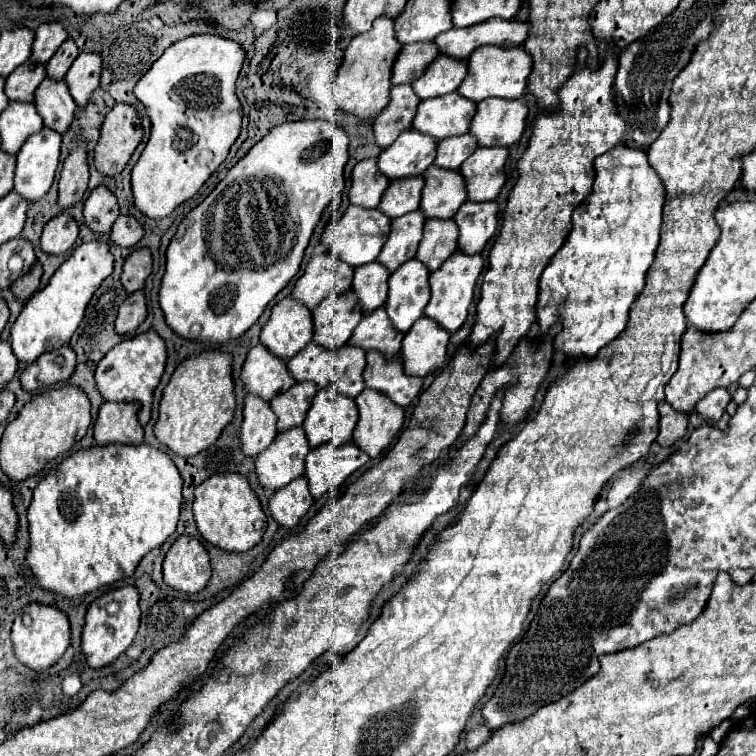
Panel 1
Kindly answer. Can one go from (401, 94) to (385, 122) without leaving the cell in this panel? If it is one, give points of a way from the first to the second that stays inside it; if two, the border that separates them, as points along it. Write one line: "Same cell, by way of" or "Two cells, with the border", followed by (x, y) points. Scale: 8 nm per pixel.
Same cell, by way of (393, 107)

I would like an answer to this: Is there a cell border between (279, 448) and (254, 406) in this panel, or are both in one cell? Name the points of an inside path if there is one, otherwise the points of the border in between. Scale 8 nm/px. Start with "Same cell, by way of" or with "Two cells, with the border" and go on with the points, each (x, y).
Two cells, with the border (255, 458), (274, 441), (279, 432)

